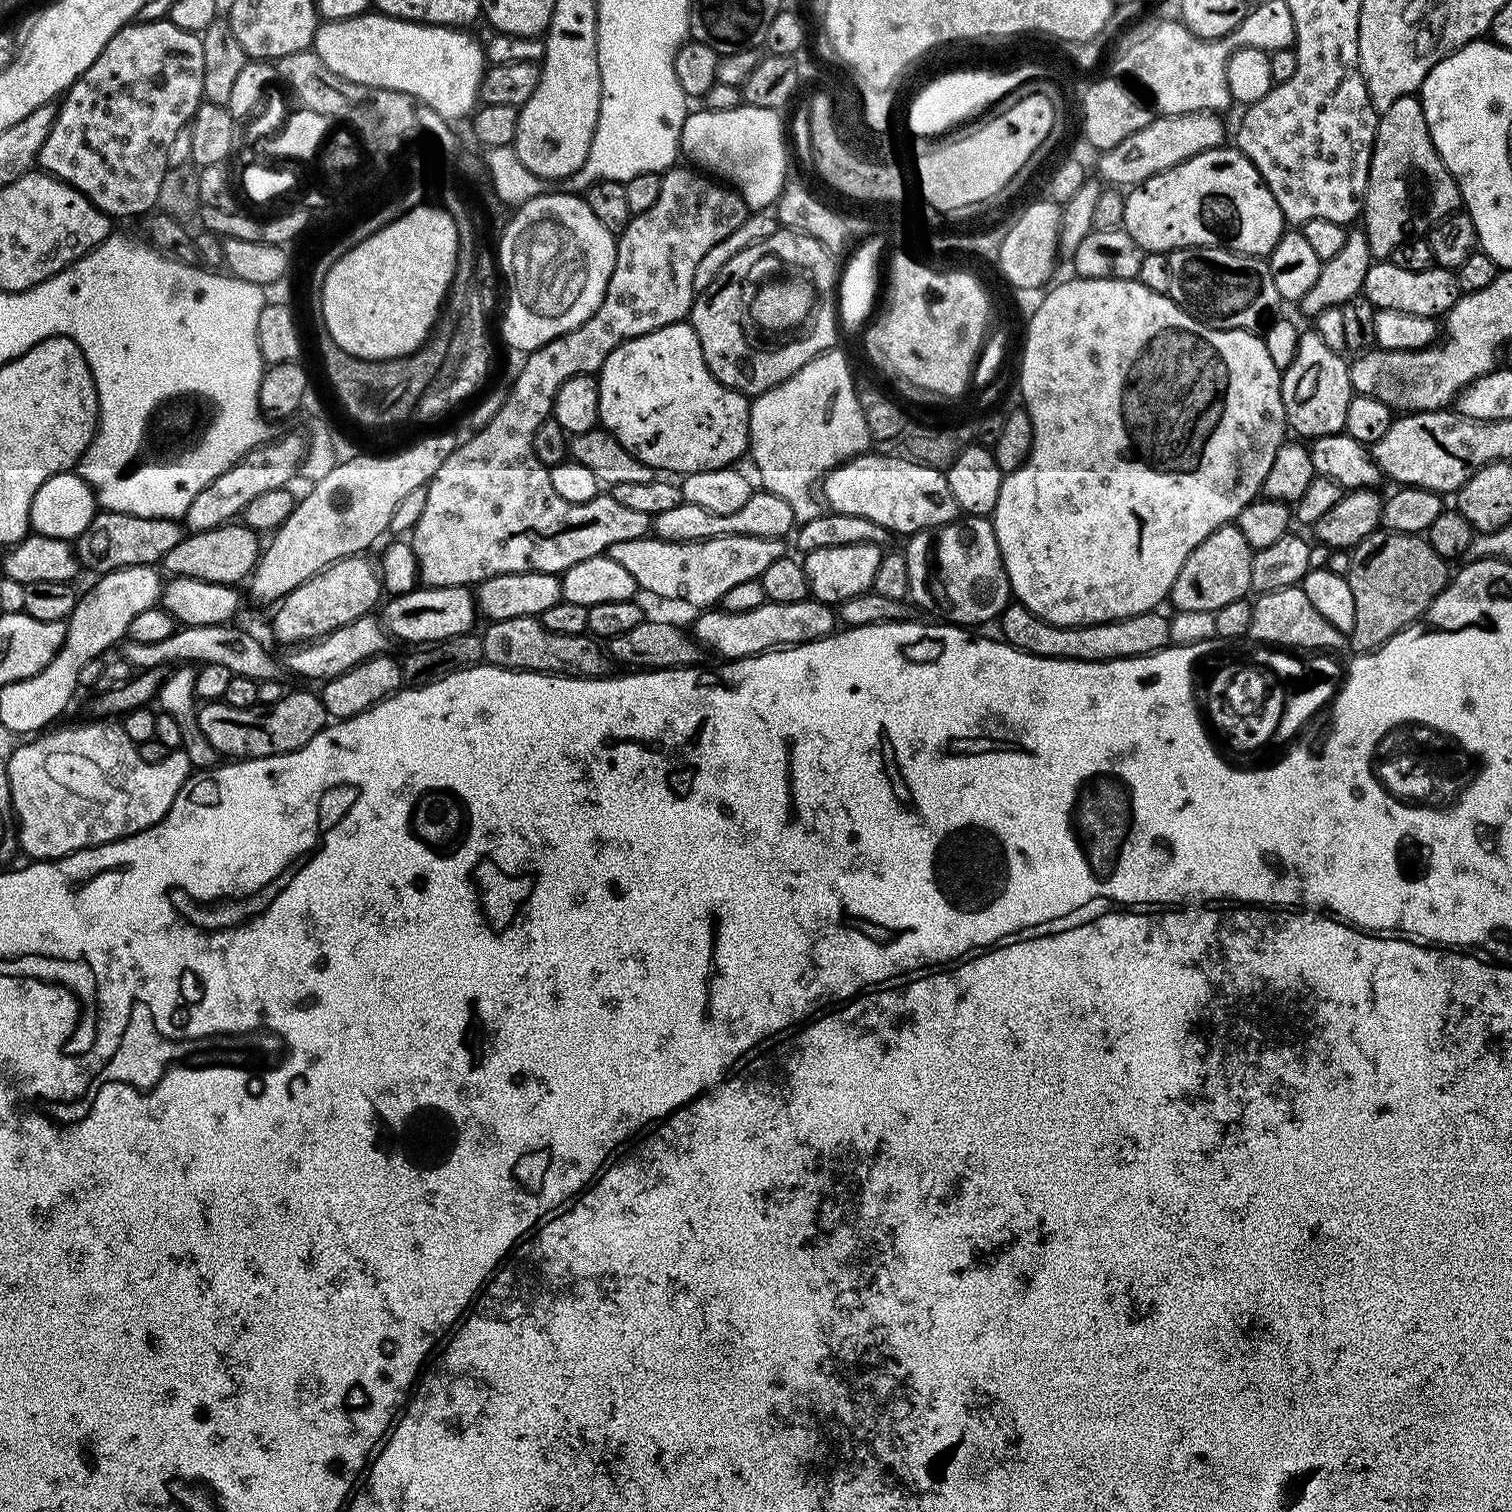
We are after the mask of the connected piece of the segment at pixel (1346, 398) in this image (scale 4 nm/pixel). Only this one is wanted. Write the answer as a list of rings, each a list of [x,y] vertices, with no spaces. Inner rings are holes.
[[[1314,330],[1300,333],[1300,345],[1294,354],[1294,362],[1283,369],[1280,378],[1282,390],[1282,406],[1288,419],[1288,427],[1300,436],[1308,436],[1309,441],[1317,440],[1330,434],[1344,432],[1346,426],[1346,409],[1354,395],[1350,374],[1349,361],[1343,360],[1341,353],[1330,350],[1326,342]]]

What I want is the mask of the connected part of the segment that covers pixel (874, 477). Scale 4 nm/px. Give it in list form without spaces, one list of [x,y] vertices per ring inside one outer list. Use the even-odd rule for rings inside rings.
[[[853,456],[845,464],[831,468],[824,475],[823,488],[823,503],[831,511],[854,514],[854,518],[870,518],[870,522],[878,522],[878,526],[882,526],[885,533],[901,532],[901,537],[904,538],[914,532],[943,528],[961,515],[958,502],[954,502],[948,477],[941,469],[897,456]]]

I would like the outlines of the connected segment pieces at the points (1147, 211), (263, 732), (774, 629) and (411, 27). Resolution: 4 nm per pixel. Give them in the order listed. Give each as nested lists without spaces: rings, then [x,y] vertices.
[[[1221,146],[1135,185],[1124,198],[1122,228],[1145,252],[1226,247],[1264,258],[1284,235],[1286,221],[1253,164],[1239,148]]]
[[[288,690],[278,702],[273,704],[259,703],[255,708],[247,708],[246,710],[238,710],[223,702],[208,702],[196,713],[196,721],[202,734],[206,734],[206,742],[210,742],[210,746],[214,746],[214,750],[221,757],[235,758],[236,760],[257,760],[298,750],[302,746],[306,746],[306,742],[310,742],[310,738],[314,738],[314,734],[321,732],[329,720],[328,711],[322,706],[319,695],[315,691],[292,692],[292,690]]]
[[[809,598],[802,602],[782,602],[774,604],[766,602],[758,606],[758,610],[745,612],[726,612],[723,610],[704,610],[699,613],[696,625],[690,628],[696,643],[705,649],[713,648],[718,655],[729,661],[742,660],[745,656],[760,656],[763,652],[771,652],[778,648],[792,648],[796,644],[805,644],[831,636],[838,628],[838,612],[833,605],[823,604],[821,600]]]
[[[369,10],[359,16],[351,16],[345,20],[330,20],[321,23],[316,30],[316,39],[314,41],[314,51],[318,54],[318,58],[322,58],[322,62],[326,62],[326,66],[330,66],[330,70],[334,70],[334,74],[338,74],[342,78],[346,78],[350,82],[358,82],[367,88],[385,88],[392,94],[399,94],[401,97],[413,96],[414,99],[420,100],[421,105],[434,110],[438,115],[444,117],[445,121],[460,120],[471,117],[474,109],[478,104],[478,93],[482,88],[484,78],[484,70],[486,67],[486,57],[481,41],[475,40],[471,36],[471,31],[464,28],[446,28],[442,24],[416,24],[412,20],[399,20],[393,16],[383,15],[375,10]]]

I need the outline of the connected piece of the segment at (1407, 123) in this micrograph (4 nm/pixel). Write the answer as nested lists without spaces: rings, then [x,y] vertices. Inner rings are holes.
[[[1415,95],[1400,96],[1390,110],[1379,113],[1368,192],[1364,195],[1362,230],[1370,242],[1373,257],[1391,257],[1394,246],[1413,234],[1427,233],[1434,225],[1454,212],[1461,211],[1460,187],[1446,170],[1430,138],[1424,107]]]

